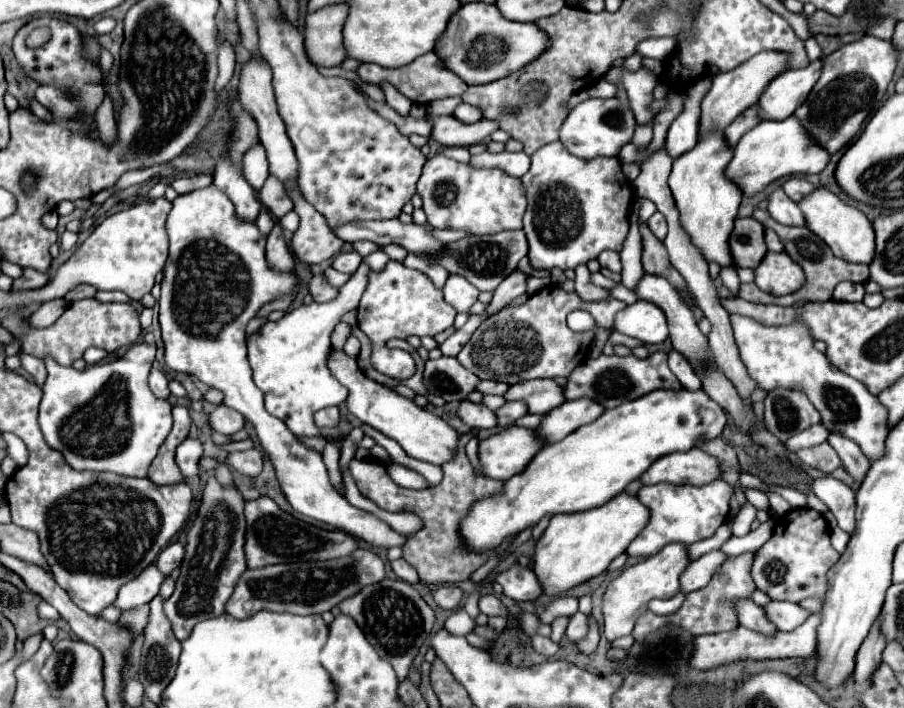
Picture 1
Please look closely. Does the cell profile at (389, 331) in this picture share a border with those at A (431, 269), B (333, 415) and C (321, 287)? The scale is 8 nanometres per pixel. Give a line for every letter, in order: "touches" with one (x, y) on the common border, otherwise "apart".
A: touches (425, 274)
B: apart
C: apart

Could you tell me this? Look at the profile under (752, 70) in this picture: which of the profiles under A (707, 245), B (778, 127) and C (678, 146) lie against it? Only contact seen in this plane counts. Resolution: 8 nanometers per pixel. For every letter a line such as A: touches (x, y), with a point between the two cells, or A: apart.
A: touches (712, 129)
B: apart
C: touches (700, 107)

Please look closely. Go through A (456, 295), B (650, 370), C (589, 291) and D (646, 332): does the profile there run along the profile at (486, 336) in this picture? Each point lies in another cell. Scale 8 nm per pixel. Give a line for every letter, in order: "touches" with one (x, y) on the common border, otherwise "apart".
A: apart
B: touches (575, 367)
C: touches (589, 300)
D: touches (616, 314)

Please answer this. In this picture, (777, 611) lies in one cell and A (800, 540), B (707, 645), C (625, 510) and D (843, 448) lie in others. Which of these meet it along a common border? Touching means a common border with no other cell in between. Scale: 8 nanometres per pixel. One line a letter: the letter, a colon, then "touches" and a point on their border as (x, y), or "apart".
A: touches (784, 600)
B: touches (795, 627)
C: apart
D: apart

